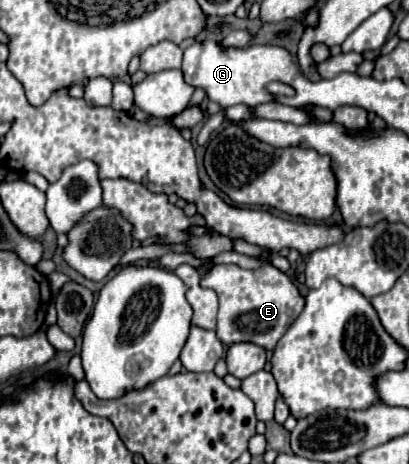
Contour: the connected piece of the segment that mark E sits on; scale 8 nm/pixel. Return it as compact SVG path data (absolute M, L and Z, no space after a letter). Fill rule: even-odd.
M214 265L202 275L202 287L214 289L220 297L216 337L224 345L254 343L264 349L274 349L296 315L304 309L304 297L300 297L296 285L274 265L254 271L240 269L238 265Z

